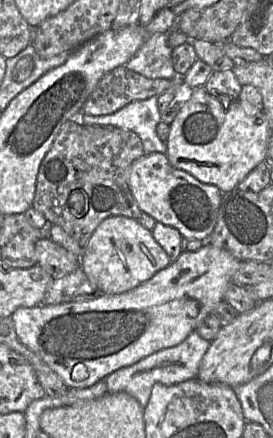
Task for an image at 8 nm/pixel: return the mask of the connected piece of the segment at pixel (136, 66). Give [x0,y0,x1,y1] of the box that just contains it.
[125,32,178,80]

